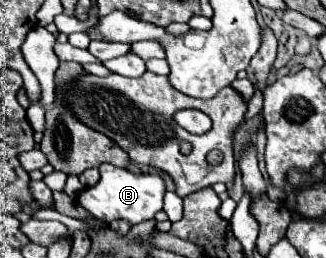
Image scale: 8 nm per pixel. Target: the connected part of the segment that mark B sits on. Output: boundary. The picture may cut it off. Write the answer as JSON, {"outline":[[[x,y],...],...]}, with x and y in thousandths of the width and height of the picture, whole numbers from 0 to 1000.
{"outline":[[[316,632],[304,709],[248,740],[236,779],[291,849],[310,849],[328,864],[340,864],[353,849],[383,849],[414,872],[414,864],[469,849],[475,826],[500,810],[500,756],[506,748],[512,748],[512,725],[506,725],[506,702],[488,671],[402,671],[396,655]]]}

